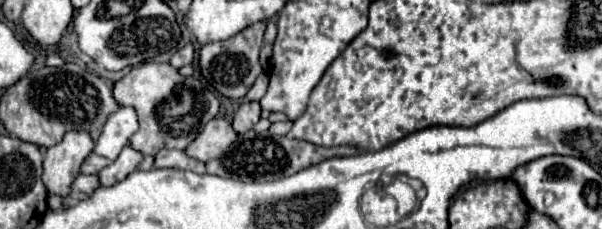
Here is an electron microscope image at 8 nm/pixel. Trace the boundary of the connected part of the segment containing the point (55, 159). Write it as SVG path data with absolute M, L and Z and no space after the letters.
M72 130L66 132L62 142L50 146L44 154L44 186L50 194L68 198L74 178L80 174L80 164L94 150L94 142L88 132Z

